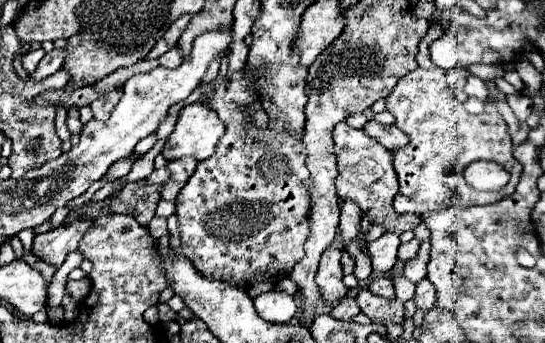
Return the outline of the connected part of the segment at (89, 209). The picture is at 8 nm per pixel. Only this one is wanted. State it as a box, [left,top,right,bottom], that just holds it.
[63,182,160,228]

